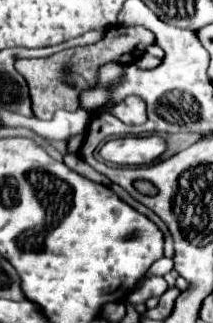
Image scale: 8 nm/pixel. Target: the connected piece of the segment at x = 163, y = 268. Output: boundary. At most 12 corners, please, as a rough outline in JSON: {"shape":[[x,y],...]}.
{"shape":[[167,257],[159,259],[151,265],[146,275],[137,283],[150,275],[164,276],[171,271],[174,262]]}

